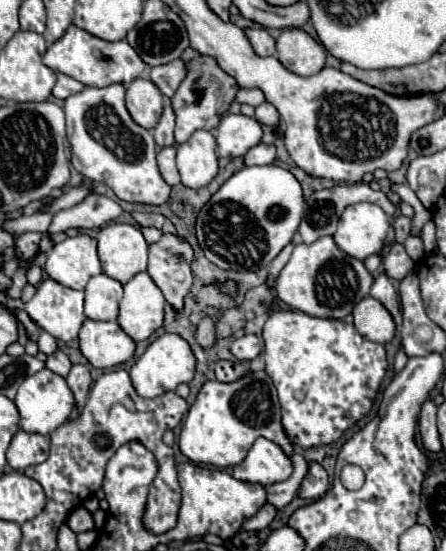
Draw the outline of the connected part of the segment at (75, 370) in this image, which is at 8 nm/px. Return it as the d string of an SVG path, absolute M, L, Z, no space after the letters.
M75 363L69 371L69 375L65 377L65 381L69 383L69 389L73 391L75 395L75 401L77 401L77 409L81 411L83 405L85 405L85 399L87 399L87 393L91 389L91 373L89 373L89 365L81 365L81 363Z

